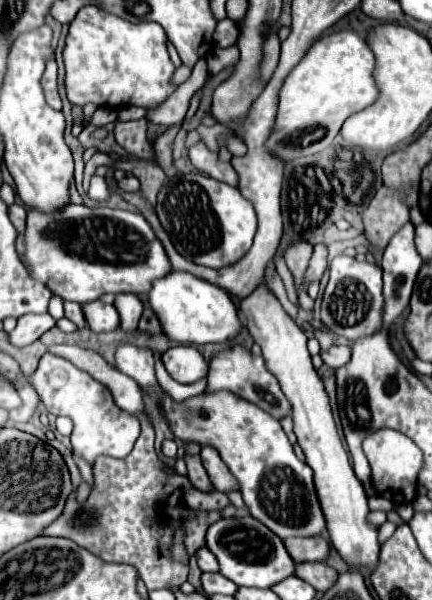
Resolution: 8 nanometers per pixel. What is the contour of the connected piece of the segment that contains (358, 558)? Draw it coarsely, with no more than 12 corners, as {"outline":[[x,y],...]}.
{"outline":[[263,284],[249,334],[293,406],[333,546],[375,568],[377,528],[307,336]]}

